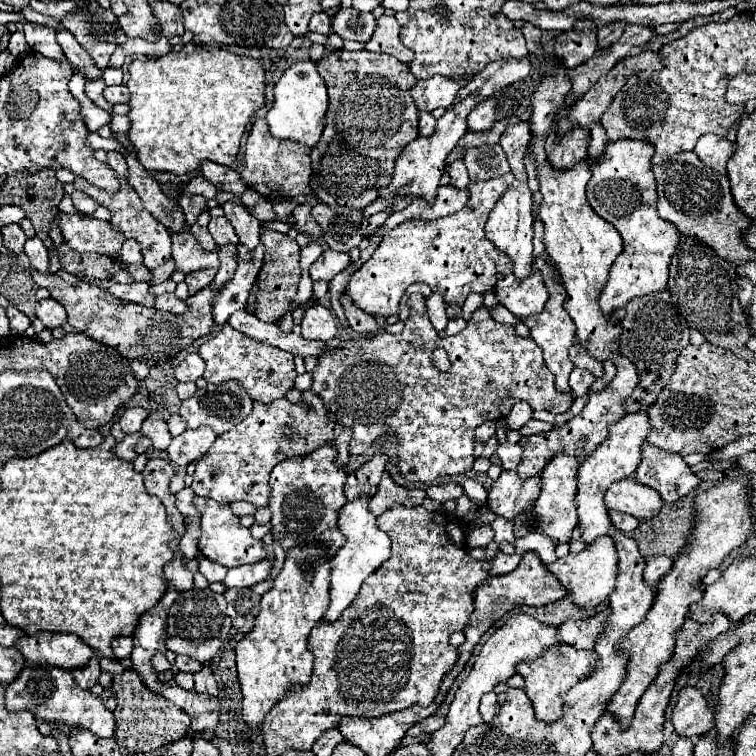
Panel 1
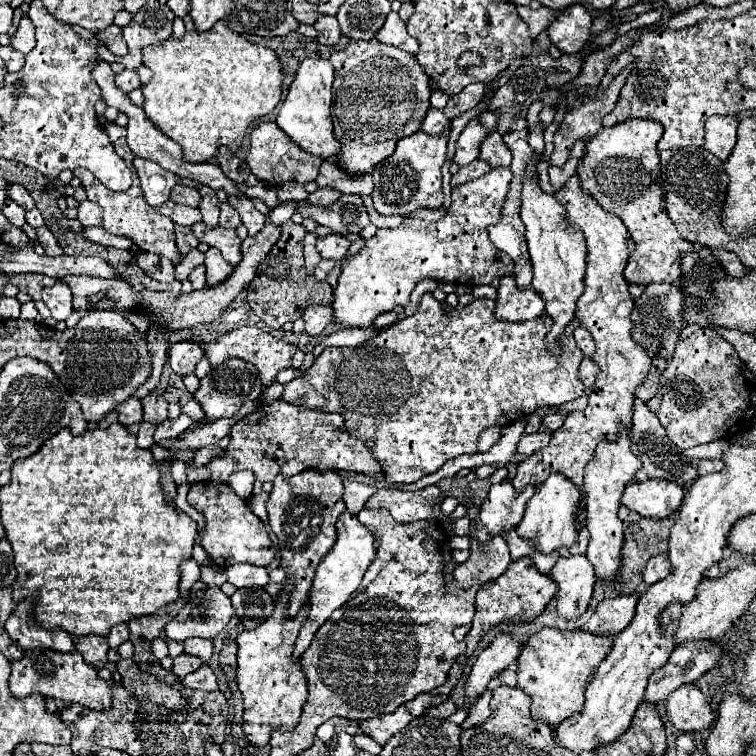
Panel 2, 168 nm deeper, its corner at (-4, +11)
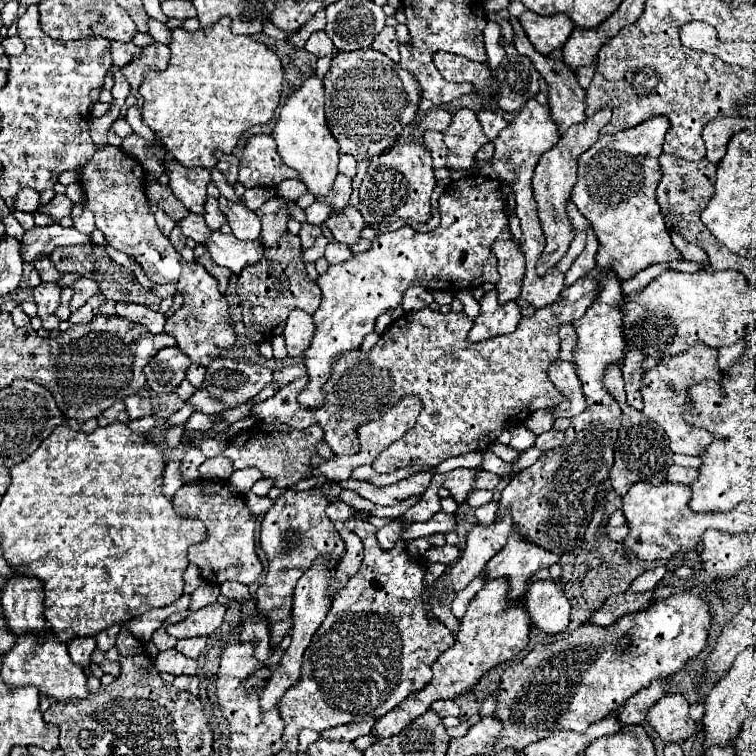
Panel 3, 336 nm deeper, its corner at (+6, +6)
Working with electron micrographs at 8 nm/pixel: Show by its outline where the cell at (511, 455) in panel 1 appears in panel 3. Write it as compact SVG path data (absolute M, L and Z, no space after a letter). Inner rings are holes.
M549 429L547 433L543 433L543 435L539 435L539 437L537 437L535 447L537 447L537 449L541 449L541 451L549 451L549 449L553 449L553 447L561 445L561 443L563 443L563 431Z

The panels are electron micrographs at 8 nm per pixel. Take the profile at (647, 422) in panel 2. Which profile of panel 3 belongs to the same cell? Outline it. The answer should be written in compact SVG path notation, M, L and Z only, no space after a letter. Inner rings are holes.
M617 365L609 367L603 381L605 381L605 387L609 389L609 393L617 399L619 407L623 409L623 421L621 421L621 427L619 427L619 437L615 441L615 465L613 465L611 477L609 477L611 487L623 497L629 491L629 485L633 485L633 483L639 483L639 481L649 481L651 485L665 483L667 465L671 463L669 459L673 457L673 451L669 449L669 437L661 429L661 425L657 425L655 421L645 421L641 411L633 409L627 403L623 377L621 377L621 371L619 371Z

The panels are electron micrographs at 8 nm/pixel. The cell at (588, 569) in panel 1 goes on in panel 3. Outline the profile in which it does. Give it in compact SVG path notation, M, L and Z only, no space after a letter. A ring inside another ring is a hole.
M533 581L525 593L525 605L531 613L531 621L547 635L567 629L571 603L565 597L565 589L557 581Z

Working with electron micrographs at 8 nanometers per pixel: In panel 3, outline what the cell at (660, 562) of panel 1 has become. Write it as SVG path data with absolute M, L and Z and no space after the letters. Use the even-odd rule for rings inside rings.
M655 567L655 569L647 569L645 573L641 573L629 587L631 593L643 593L643 591L653 591L655 585L663 579L663 575L667 573L665 567Z

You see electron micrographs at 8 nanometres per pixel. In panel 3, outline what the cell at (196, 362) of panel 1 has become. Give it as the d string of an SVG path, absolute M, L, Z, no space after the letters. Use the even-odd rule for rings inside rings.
M163 347L147 365L145 375L153 391L175 391L177 385L185 379L185 371L191 365L191 359L179 347Z

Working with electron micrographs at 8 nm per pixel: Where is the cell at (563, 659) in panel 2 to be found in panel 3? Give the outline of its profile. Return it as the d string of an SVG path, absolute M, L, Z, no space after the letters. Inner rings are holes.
M683 591L683 593L669 595L667 599L655 599L641 613L625 615L611 627L597 627L597 625L585 623L565 639L535 645L527 657L507 667L501 677L495 715L501 717L503 731L501 731L501 741L497 741L497 747L499 749L513 747L517 751L523 751L529 743L549 737L555 731L569 729L569 731L583 733L589 721L599 721L601 717L605 717L605 713L617 711L631 695L647 687L653 679L669 677L677 673L691 657L697 657L707 645L711 623L713 623L711 605L705 599L703 591L701 593ZM625 635L629 635L631 647L625 653L617 653L615 651L617 639Z

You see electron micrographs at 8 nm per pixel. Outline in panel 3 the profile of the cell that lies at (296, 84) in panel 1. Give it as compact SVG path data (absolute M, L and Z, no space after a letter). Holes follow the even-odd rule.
M311 75L303 81L299 89L295 89L287 97L285 105L281 107L279 121L273 129L273 137L277 141L277 151L283 163L299 171L299 177L307 185L307 191L313 193L315 197L327 195L337 177L339 149L337 149L337 141L333 141L333 135L329 133L325 123L323 79L319 79L317 75Z

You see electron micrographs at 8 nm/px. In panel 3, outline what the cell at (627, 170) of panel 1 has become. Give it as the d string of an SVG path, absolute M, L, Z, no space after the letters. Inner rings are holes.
M653 117L613 135L599 135L597 143L577 159L577 183L573 185L571 199L589 219L599 239L597 265L613 269L621 281L635 277L655 263L683 259L681 251L671 243L655 201L655 189L661 179L657 157L661 155L667 129L669 121L665 117Z

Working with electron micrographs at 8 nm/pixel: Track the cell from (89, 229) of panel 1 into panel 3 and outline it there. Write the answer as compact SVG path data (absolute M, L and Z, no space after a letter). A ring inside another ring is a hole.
M83 203L73 205L73 209L71 209L71 219L73 219L77 231L87 233L87 235L93 233L93 229L95 229L95 217L93 217L93 213L91 213Z

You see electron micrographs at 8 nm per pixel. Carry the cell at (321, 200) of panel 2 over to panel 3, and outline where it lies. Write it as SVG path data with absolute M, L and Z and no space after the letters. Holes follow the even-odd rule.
M339 175L335 179L335 185L331 187L331 193L325 195L325 197L317 197L321 203L333 207L333 209L343 209L349 201L349 195L351 195L351 181L345 177L345 175Z

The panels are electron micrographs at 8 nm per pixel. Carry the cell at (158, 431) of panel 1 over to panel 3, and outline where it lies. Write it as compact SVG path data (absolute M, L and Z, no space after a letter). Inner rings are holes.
M135 393L125 399L125 405L127 405L129 419L141 419L145 415L153 415L153 407L151 407L151 401L147 395Z

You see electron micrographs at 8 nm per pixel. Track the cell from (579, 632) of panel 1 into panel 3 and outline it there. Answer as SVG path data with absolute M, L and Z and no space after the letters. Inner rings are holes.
M631 591L621 593L621 595L613 595L605 601L603 607L597 609L597 613L591 615L589 623L609 627L617 619L621 619L629 613L637 613L641 609L647 609L651 603L651 597L653 597L653 593L631 593Z

